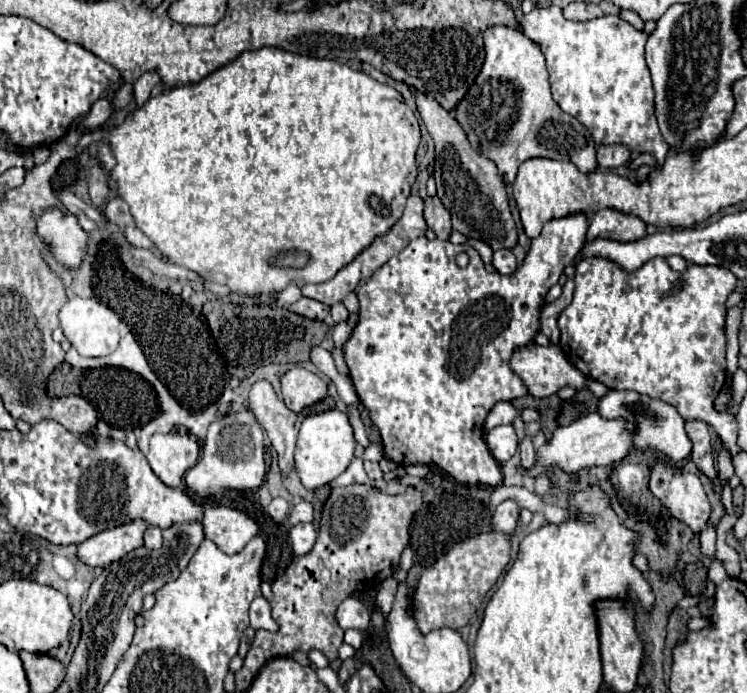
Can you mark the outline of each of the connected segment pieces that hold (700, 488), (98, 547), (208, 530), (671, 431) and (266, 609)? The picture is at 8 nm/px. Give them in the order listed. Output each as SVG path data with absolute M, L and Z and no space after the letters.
M656 463L650 475L650 491L670 513L700 533L710 517L704 485L694 473L680 473L666 463Z
M132 521L114 529L106 529L84 543L80 543L78 559L90 567L106 567L122 559L132 549L142 547L142 537L148 525L144 521Z
M206 505L202 525L206 537L228 555L242 551L258 533L258 525L248 513L226 505Z
M610 389L602 399L598 399L598 413L606 419L624 419L634 423L634 433L632 433L632 443L634 449L638 451L648 451L654 447L654 451L666 455L672 461L682 461L690 457L692 445L690 437L684 429L684 419L680 413L674 409L674 405L666 405L666 401L658 401L654 397L646 397L642 393L634 391L616 391Z
M256 597L250 603L250 627L252 629L266 629L266 631L278 629L278 623L270 615L270 603L264 597Z

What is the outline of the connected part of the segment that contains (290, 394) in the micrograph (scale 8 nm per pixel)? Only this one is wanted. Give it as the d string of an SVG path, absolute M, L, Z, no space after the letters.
M292 367L282 377L284 403L288 409L296 413L322 401L326 395L328 395L328 383L308 369Z

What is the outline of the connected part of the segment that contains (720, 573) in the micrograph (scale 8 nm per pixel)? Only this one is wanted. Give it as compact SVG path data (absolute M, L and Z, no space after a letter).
M712 561L710 571L708 571L708 579L710 579L710 581L714 581L716 585L718 585L720 581L728 579L728 575L726 575L726 571L724 571L724 565L722 565L720 561Z

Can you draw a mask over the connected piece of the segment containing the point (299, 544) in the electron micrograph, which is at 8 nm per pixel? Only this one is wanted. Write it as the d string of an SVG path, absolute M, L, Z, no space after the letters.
M300 523L290 529L290 545L294 555L306 555L316 543L316 529L312 523Z

